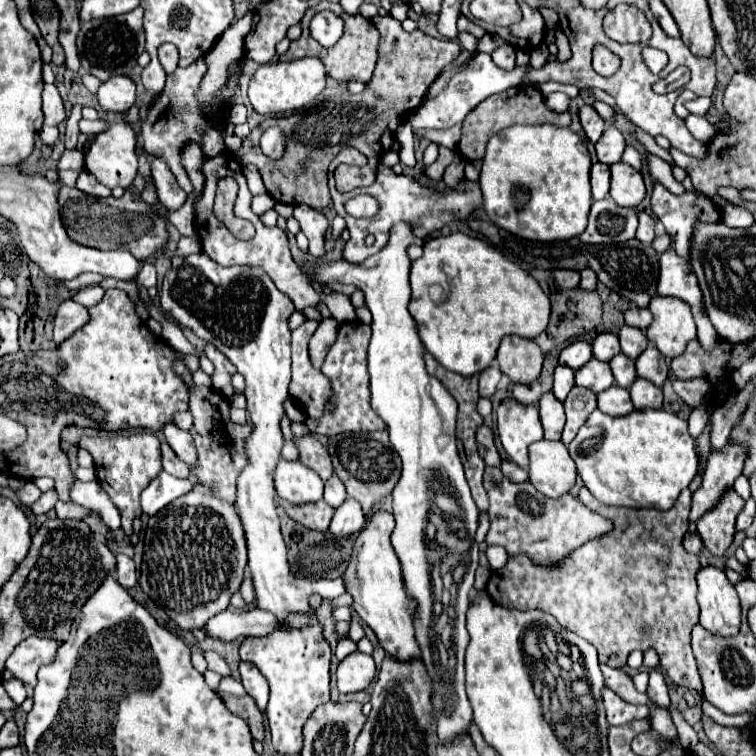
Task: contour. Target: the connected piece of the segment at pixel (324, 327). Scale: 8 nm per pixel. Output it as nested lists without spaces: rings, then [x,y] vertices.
[[[323,317],[319,321],[319,327],[309,341],[309,359],[311,359],[311,365],[315,369],[319,369],[323,365],[329,347],[335,343],[337,327],[339,327],[339,323],[335,317]]]

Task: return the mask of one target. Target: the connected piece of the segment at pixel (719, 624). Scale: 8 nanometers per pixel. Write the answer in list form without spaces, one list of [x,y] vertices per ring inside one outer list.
[[[703,565],[697,571],[697,587],[701,625],[715,635],[735,635],[741,623],[741,605],[725,571],[715,565]]]

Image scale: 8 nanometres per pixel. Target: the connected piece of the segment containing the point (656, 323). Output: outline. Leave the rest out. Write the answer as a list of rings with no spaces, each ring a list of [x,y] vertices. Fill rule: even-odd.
[[[655,295],[649,303],[653,323],[647,327],[647,339],[667,357],[677,357],[691,339],[697,337],[695,319],[691,307],[677,297]]]

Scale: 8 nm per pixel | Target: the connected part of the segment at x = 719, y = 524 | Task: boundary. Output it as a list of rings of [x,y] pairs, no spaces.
[[[727,489],[727,493],[719,497],[719,503],[697,521],[697,533],[713,555],[723,555],[731,545],[735,533],[735,517],[743,509],[743,505],[745,499],[737,495],[735,489]]]

